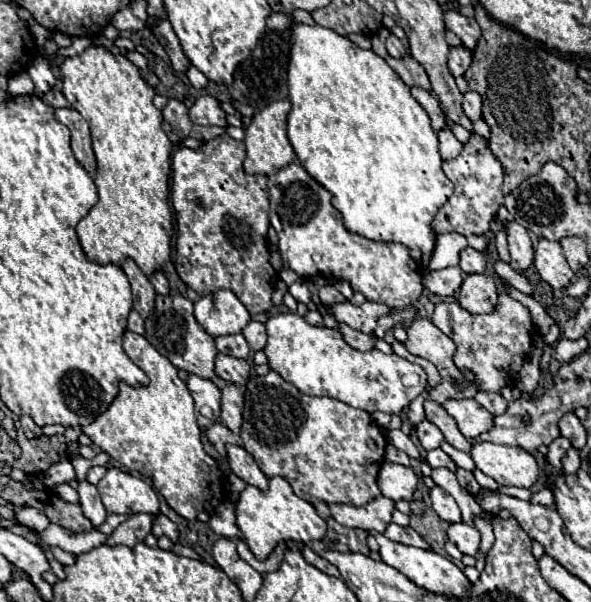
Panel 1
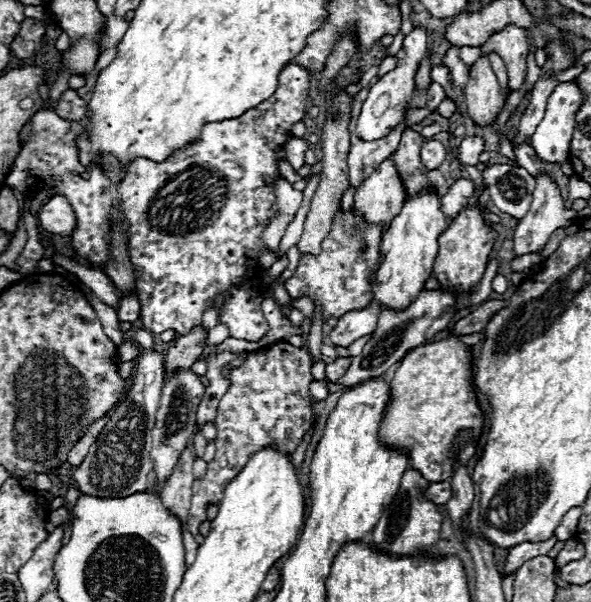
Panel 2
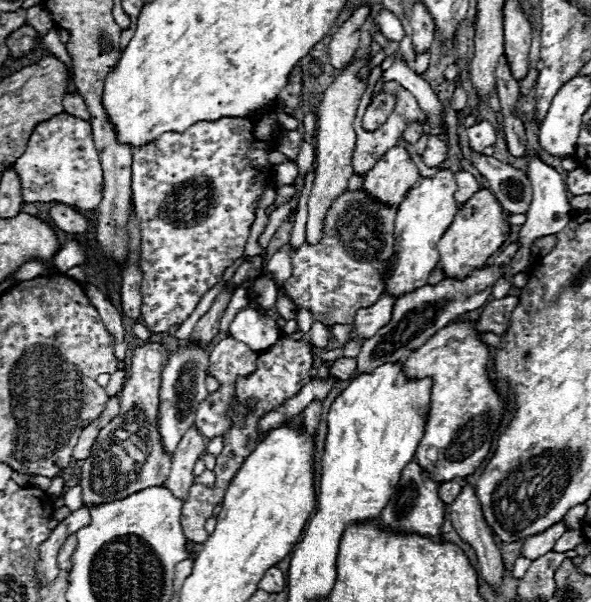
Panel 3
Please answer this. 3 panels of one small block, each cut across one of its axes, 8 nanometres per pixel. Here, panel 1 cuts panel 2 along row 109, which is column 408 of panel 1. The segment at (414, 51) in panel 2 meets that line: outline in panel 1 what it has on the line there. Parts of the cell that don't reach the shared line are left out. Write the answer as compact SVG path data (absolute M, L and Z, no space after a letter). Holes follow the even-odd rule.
M296 312L272 316L266 322L266 330L268 344L264 352L270 368L304 394L336 398L370 414L376 410L400 414L418 394L426 390L426 372L418 364L410 364L396 354L382 354L376 348L370 352L354 350L336 330L312 326Z

